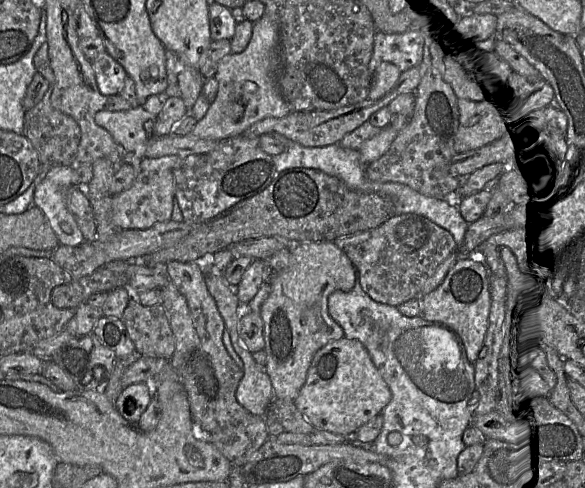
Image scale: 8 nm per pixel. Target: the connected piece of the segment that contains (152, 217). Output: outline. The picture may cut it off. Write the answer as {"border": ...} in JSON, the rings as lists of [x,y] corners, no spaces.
{"border":[[[169,155],[135,161],[136,177],[132,185],[112,198],[111,222],[114,227],[119,230],[144,230],[171,220],[175,192],[173,174],[183,165],[184,158]]]}

